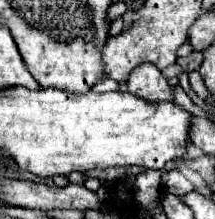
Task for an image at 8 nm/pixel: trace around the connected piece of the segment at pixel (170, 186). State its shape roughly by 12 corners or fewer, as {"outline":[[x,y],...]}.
{"outline":[[177,169],[161,180],[165,193],[184,196],[194,190]]}

